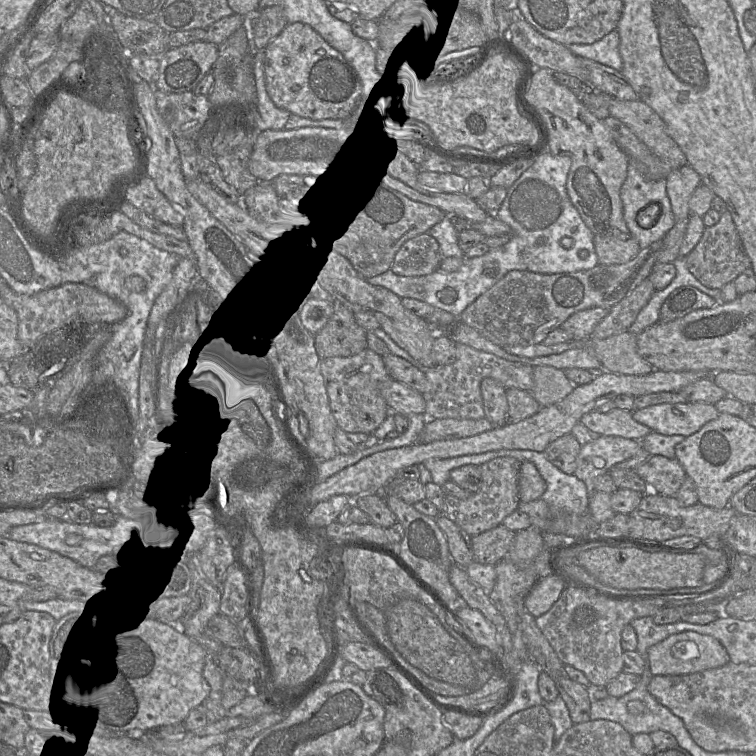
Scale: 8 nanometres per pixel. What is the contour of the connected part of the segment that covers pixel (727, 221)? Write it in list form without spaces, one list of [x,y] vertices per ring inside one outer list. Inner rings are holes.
[[[728,210],[721,213],[716,224],[704,229],[699,242],[685,260],[690,273],[709,289],[721,289],[724,285],[733,282],[746,269],[751,268],[750,258]]]

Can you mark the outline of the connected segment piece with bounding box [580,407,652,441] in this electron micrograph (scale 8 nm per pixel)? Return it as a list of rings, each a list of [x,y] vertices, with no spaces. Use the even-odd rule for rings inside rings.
[[[615,407],[607,413],[593,410],[583,415],[580,423],[600,436],[620,436],[626,439],[641,441],[652,430],[635,421],[632,411]]]

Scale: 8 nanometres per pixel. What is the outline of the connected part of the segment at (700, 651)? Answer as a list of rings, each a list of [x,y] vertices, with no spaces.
[[[693,631],[672,634],[663,641],[651,646],[647,651],[647,669],[653,676],[693,674],[722,667],[729,662],[729,654],[716,638]]]

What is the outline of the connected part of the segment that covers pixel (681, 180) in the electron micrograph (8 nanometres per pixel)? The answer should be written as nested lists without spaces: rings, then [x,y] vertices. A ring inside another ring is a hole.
[[[688,164],[671,171],[666,177],[666,191],[670,199],[675,223],[689,219],[689,200],[694,190],[702,184],[700,175]]]

